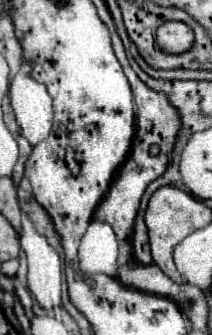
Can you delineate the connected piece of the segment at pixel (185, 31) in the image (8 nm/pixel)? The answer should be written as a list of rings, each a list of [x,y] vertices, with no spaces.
[[[165,22],[157,28],[155,44],[165,54],[187,52],[193,44],[193,30],[183,22]]]

